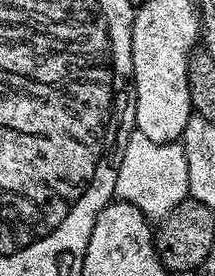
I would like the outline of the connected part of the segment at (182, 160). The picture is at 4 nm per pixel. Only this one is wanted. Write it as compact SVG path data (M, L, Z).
M137 132L131 134L120 160L114 198L140 208L146 218L161 220L168 216L168 212L172 212L172 208L176 208L176 204L183 202L189 193L188 156L181 141L157 142Z

